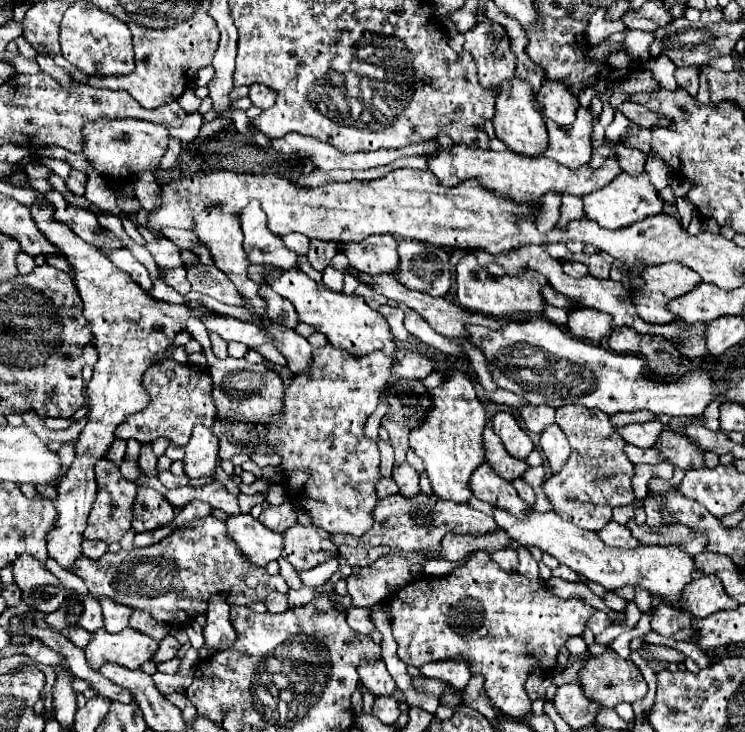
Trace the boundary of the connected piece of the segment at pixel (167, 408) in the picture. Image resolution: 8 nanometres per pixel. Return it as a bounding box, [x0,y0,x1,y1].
[115,360,217,446]

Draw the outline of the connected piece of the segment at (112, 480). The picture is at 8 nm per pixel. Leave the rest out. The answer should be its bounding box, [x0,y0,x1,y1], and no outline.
[85,460,135,544]

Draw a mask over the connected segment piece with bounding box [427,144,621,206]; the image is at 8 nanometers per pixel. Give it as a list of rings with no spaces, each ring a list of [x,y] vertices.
[[[453,144],[451,148],[437,148],[435,152],[427,154],[429,170],[437,176],[441,186],[457,186],[463,180],[469,178],[479,178],[481,184],[501,196],[509,196],[515,202],[529,202],[531,206],[539,206],[541,198],[549,192],[555,190],[559,194],[575,194],[575,196],[585,196],[589,192],[595,192],[609,184],[619,172],[619,162],[609,158],[599,170],[591,170],[589,166],[581,166],[577,170],[563,168],[561,164],[555,164],[555,160],[547,158],[527,158],[527,156],[517,156],[511,150],[503,152],[493,152],[493,150],[473,150],[467,148],[465,144]]]

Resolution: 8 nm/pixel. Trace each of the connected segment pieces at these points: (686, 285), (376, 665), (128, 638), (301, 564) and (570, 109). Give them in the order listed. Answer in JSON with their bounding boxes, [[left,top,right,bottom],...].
[[629,264,701,324],[359,662,395,696],[85,628,157,672],[283,524,337,570],[535,80,579,126]]

